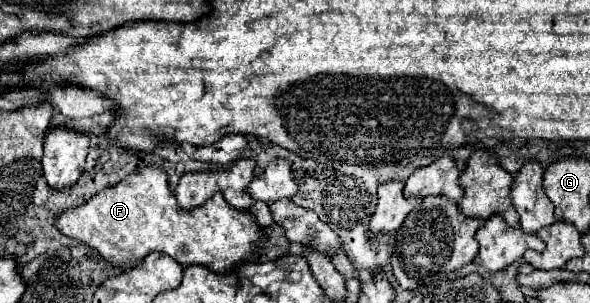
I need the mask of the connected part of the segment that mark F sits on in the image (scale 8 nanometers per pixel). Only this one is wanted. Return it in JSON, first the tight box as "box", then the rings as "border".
{"box":[56,167,266,273],"border":[[[146,167],[116,187],[96,193],[86,205],[66,211],[56,221],[58,229],[96,249],[110,265],[132,269],[152,251],[178,257],[180,265],[206,265],[214,273],[230,273],[238,265],[254,259],[256,249],[266,241],[264,229],[250,211],[238,211],[226,203],[222,193],[214,193],[204,205],[192,211],[180,211],[172,195],[166,173],[158,167]]]}

